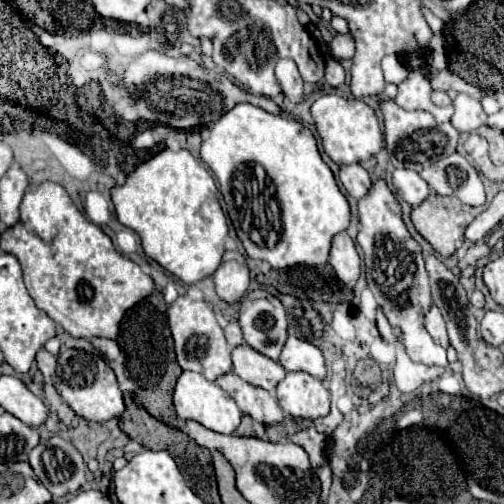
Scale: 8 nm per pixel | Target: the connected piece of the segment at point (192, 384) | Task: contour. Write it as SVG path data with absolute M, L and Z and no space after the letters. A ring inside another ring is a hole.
M185 370L179 376L173 392L173 402L175 402L177 416L181 420L197 420L205 424L205 428L213 428L215 432L221 432L221 434L233 434L243 416L235 400L221 386L217 386L215 382L209 382L203 374L191 372L191 370Z

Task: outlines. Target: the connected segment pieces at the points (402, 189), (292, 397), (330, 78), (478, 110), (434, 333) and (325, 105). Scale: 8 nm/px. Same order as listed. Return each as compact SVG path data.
M397 168L393 172L393 186L397 190L397 194L409 202L413 208L419 206L429 194L429 184L425 184L425 180L413 172L413 170L405 170L405 168Z
M287 372L277 384L277 400L293 418L315 420L329 414L329 390L307 372Z
M329 60L327 66L325 66L325 82L333 88L341 86L345 82L345 70L341 66L341 62L337 60Z
M459 94L455 98L453 106L455 106L455 114L451 118L451 124L459 132L471 132L471 130L483 126L487 120L481 104L475 98L471 98L469 94Z
M433 304L433 306L429 308L429 312L425 314L423 322L425 322L425 330L431 334L431 338L433 338L437 344L441 344L443 348L449 348L447 330L445 330L445 320L443 320L443 316L441 316L441 312L439 312L439 308L437 308L435 304Z
M325 94L313 102L311 116L315 120L315 128L321 138L323 150L335 164L355 164L359 160L367 160L375 156L383 146L383 134L377 116L363 100L347 100L337 94Z

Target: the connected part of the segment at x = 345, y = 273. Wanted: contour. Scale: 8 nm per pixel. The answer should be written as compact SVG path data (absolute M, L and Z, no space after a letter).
M339 232L331 242L331 254L329 264L333 266L337 278L345 284L353 284L361 274L361 260L357 254L357 248L353 240L347 236L347 232Z

